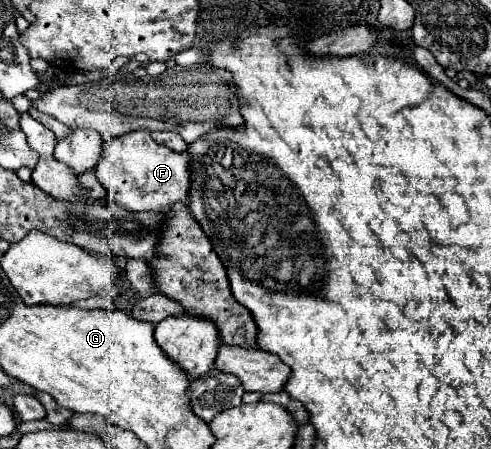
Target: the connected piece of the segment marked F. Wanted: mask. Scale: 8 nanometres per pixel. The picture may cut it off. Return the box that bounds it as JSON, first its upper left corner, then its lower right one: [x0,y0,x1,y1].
[95,130,191,212]

